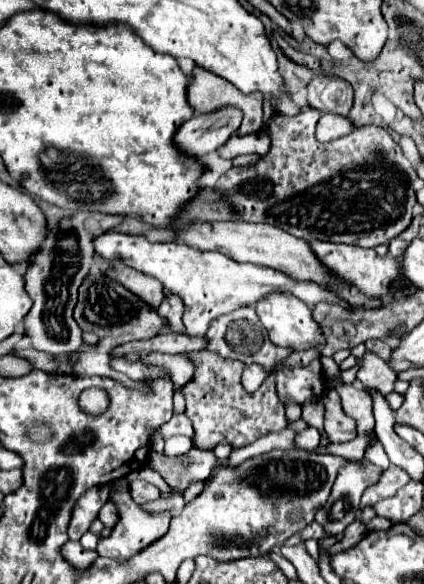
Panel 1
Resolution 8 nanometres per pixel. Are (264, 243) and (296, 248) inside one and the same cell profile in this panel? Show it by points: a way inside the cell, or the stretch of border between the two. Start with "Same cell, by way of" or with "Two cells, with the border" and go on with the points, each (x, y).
Same cell, by way of (280, 241)

